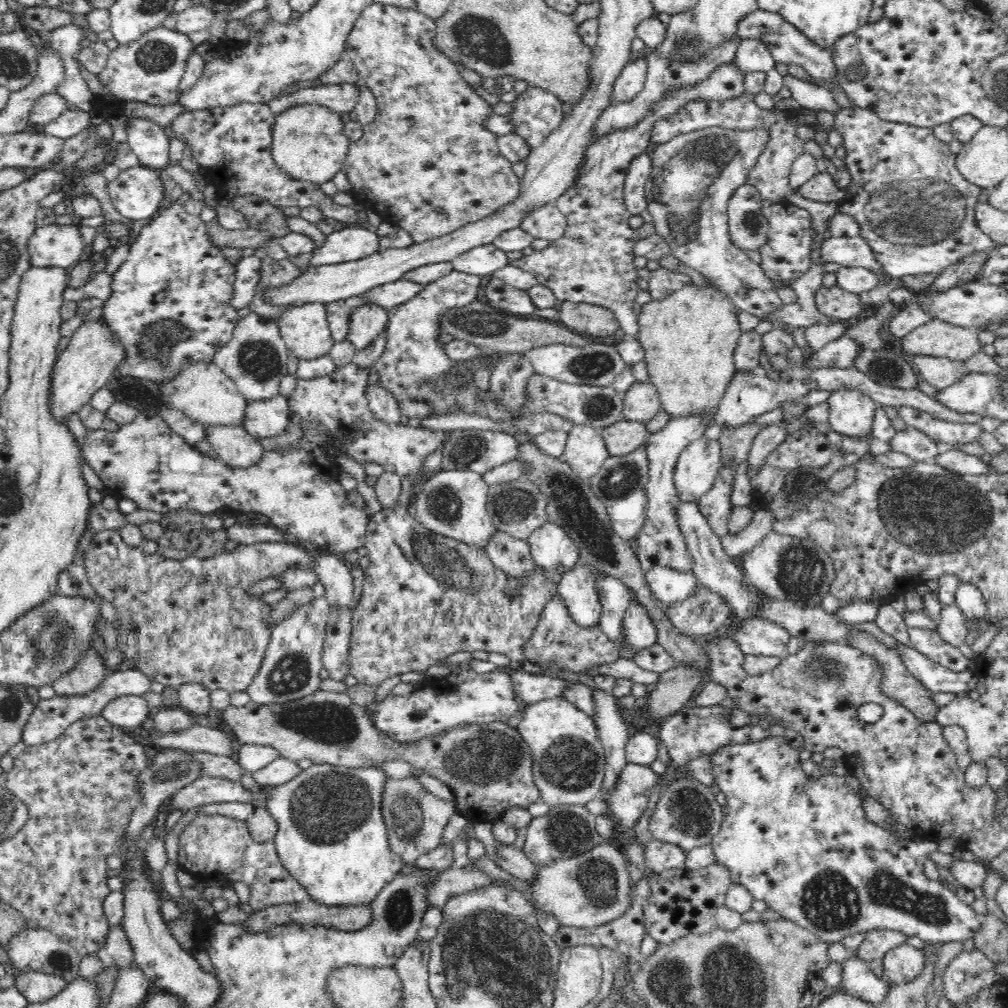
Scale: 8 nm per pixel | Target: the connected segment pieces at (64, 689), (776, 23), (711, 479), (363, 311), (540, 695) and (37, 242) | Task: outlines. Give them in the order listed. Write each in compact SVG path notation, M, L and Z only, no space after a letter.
M96 648L85 653L80 665L56 680L53 685L56 695L60 697L87 696L107 678L107 669Z
M756 9L752 14L744 16L738 22L737 36L742 39L761 40L772 53L776 62L782 64L797 64L806 69L806 72L816 80L826 80L830 84L838 85L838 76L840 72L836 72L836 65L832 59L832 51L828 48L820 48L816 46L807 36L804 36L795 26L792 26L784 17L777 12L768 12Z
M705 435L688 444L674 470L674 485L681 502L695 502L711 490L723 468L718 440Z
M361 305L351 317L350 329L346 338L355 346L355 349L364 350L380 336L387 328L388 312L380 305Z
M508 669L518 700L523 705L532 705L552 698L565 698L569 682L551 678L548 674L527 674L523 670Z
M80 225L40 226L28 242L32 267L62 267L69 269L84 260L89 253L82 240Z

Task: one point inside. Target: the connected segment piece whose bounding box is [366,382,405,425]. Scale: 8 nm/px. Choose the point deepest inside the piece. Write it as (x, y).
(385, 407)

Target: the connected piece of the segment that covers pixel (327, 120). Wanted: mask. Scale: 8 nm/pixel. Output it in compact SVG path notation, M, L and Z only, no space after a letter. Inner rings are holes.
M318 103L290 105L275 115L271 153L282 172L305 183L324 184L343 169L350 150L340 115Z

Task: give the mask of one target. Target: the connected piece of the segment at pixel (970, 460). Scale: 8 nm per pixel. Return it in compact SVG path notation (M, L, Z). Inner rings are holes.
M942 448L934 462L943 466L946 470L951 470L961 475L972 474L980 476L980 474L988 474L988 472L993 471L992 465L988 461L983 461L976 456L970 456L970 454L960 452L955 448Z

